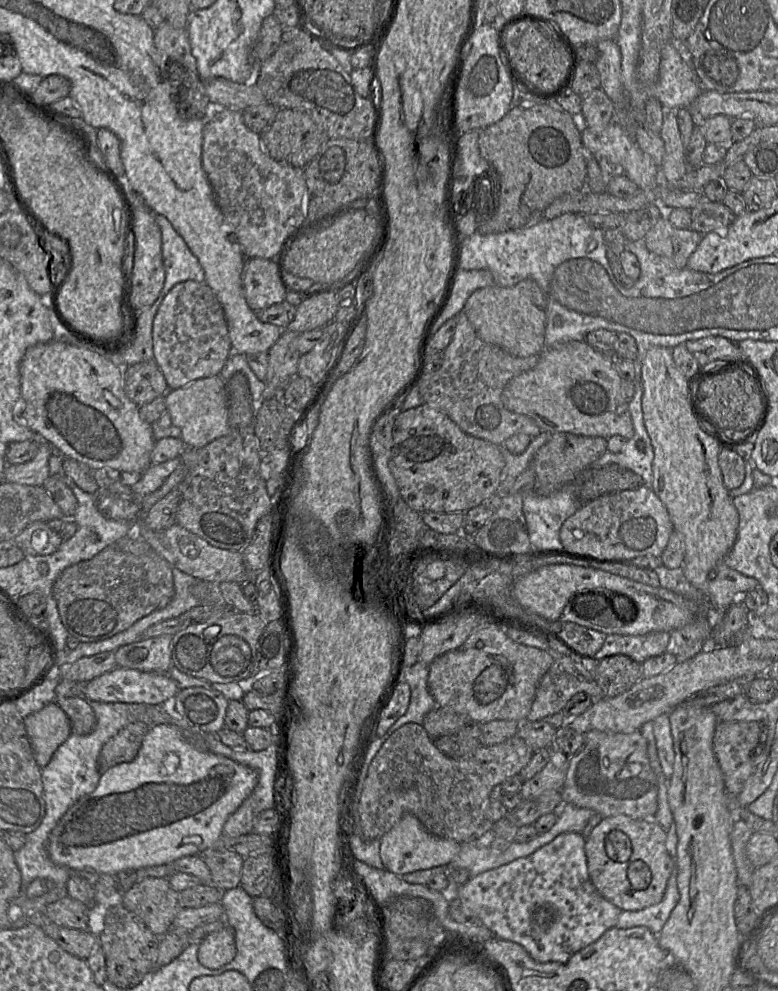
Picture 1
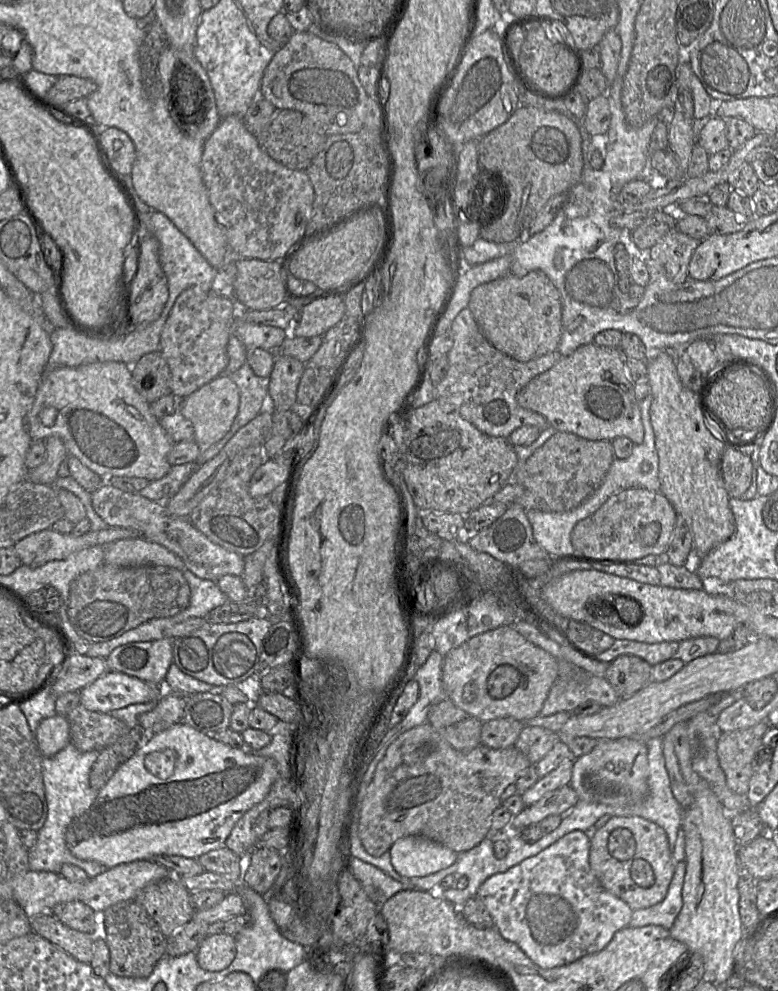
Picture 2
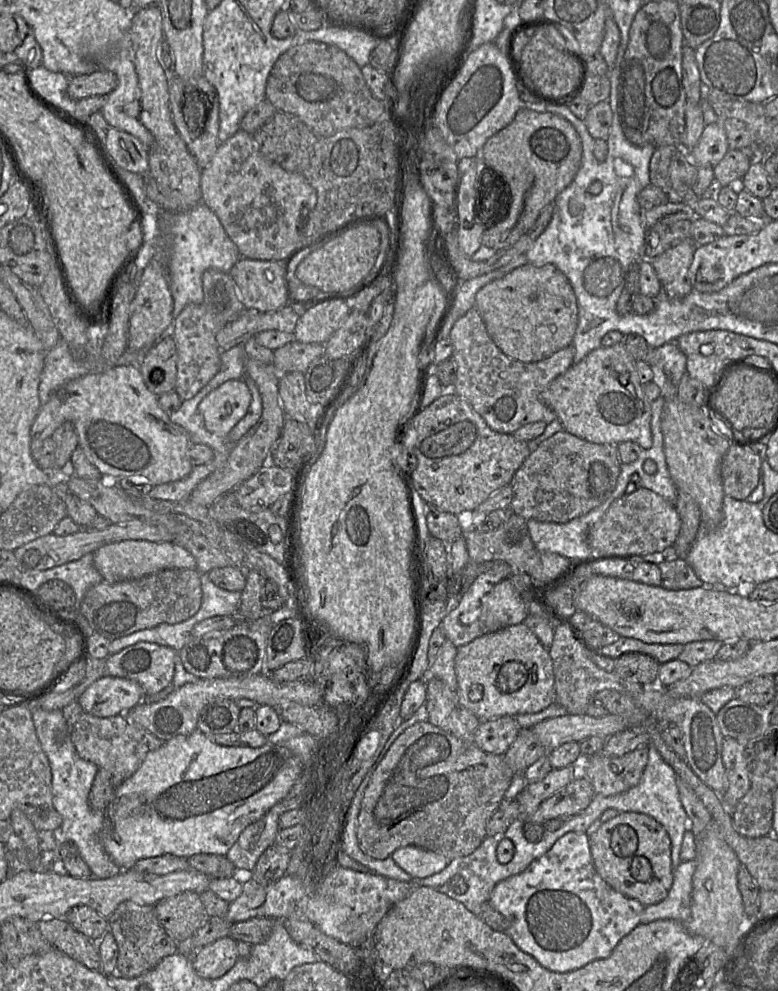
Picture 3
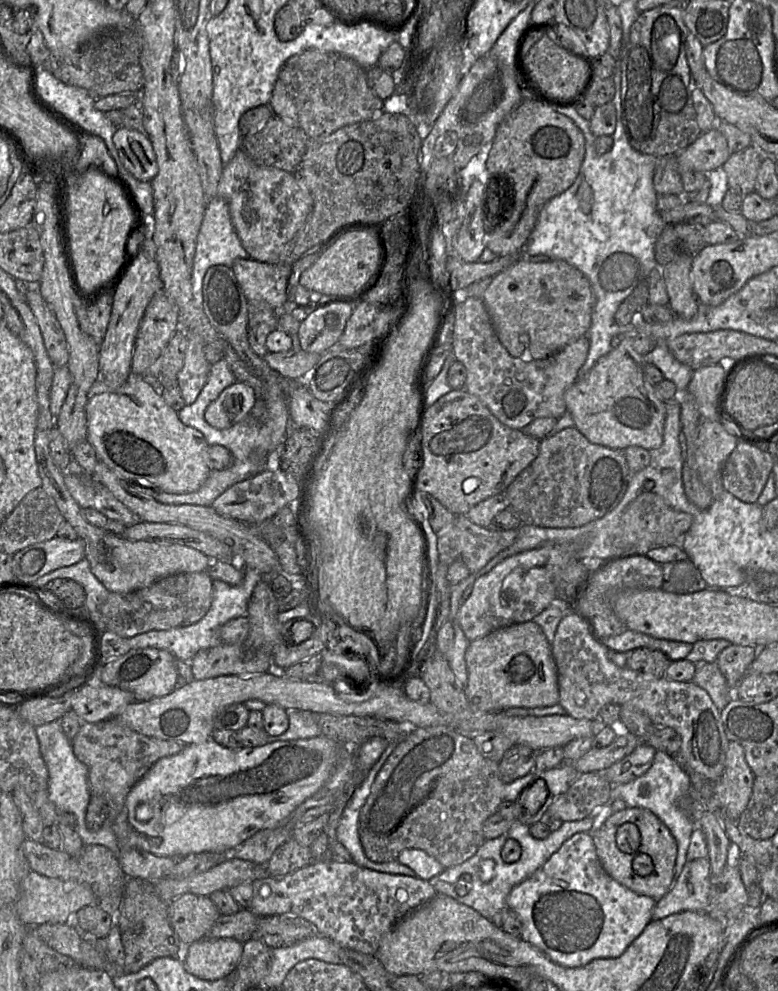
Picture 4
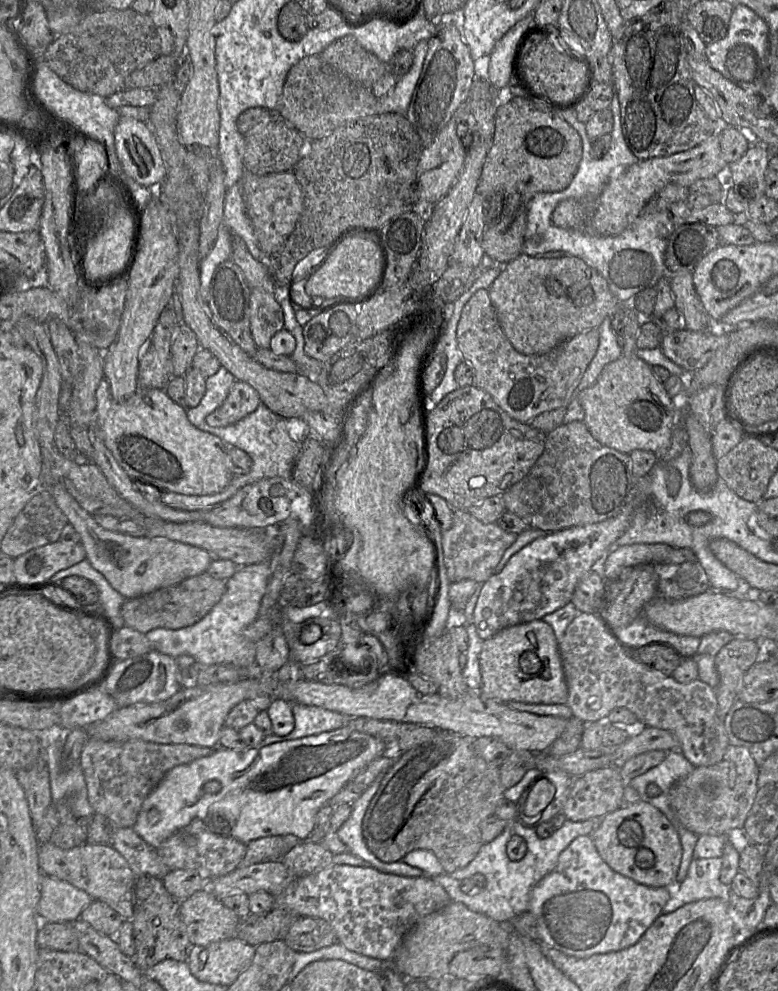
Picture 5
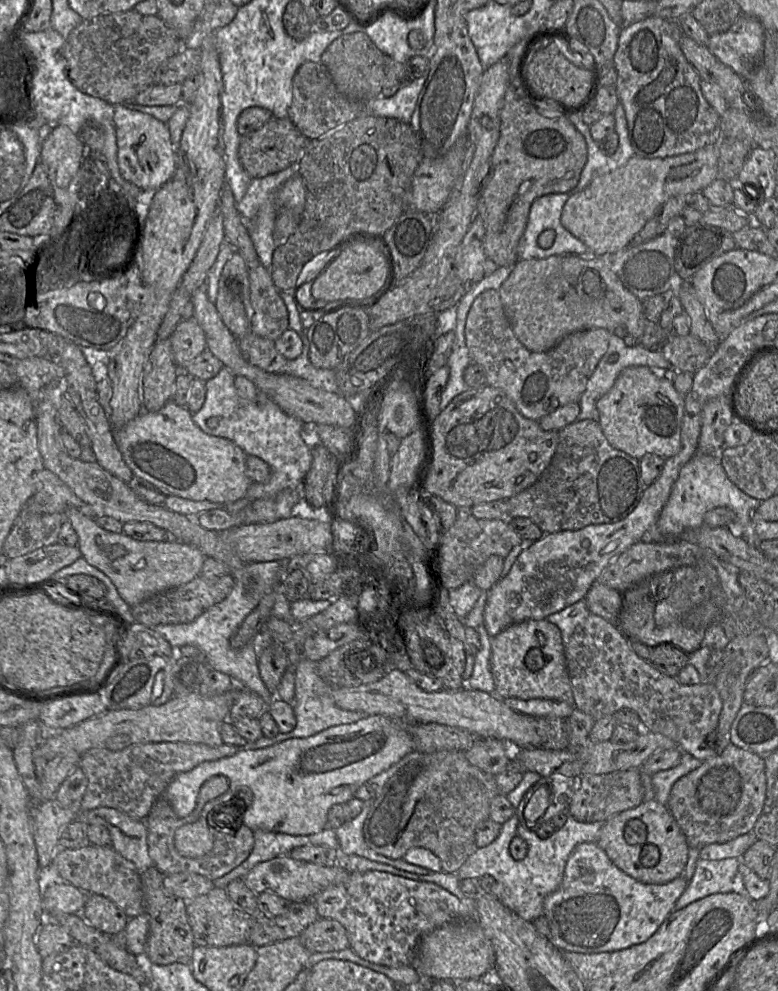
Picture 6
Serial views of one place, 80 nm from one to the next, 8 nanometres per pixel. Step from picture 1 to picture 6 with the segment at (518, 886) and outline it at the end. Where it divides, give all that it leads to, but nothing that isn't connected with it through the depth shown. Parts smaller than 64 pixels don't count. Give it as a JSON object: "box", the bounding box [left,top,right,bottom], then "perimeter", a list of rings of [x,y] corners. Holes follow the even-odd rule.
{"box":[543,842,689,954],"perimeter":[[[595,842],[578,844],[571,852],[559,887],[544,900],[543,915],[551,930],[551,943],[562,952],[596,954],[641,944],[660,927],[689,881],[679,876],[666,884],[644,884],[617,868]]]}

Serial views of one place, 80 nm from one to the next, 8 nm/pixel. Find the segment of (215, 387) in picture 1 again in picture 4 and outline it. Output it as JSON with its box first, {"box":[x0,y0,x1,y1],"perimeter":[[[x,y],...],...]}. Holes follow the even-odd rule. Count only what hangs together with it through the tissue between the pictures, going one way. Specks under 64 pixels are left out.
{"box":[205,381,256,428],"perimeter":[[[236,381],[208,405],[205,419],[212,427],[230,428],[248,416],[255,402],[256,394],[253,388],[244,382]]]}

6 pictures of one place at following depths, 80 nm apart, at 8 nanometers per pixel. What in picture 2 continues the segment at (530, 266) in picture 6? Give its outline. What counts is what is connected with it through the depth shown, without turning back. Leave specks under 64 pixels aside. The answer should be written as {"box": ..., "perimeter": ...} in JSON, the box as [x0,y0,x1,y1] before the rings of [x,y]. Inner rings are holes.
{"box":[467,271,562,362],"perimeter":[[[532,271],[523,277],[507,274],[481,284],[471,292],[467,308],[488,342],[519,362],[557,351],[562,333],[561,297],[541,271]]]}

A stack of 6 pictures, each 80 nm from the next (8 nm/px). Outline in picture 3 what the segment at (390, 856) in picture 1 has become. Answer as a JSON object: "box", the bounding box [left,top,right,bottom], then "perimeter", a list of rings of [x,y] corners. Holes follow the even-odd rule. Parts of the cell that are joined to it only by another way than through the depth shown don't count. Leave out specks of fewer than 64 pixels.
{"box":[392,845,450,878],"perimeter":[[[409,845],[392,854],[396,864],[413,878],[426,878],[442,871],[450,862],[442,854]]]}

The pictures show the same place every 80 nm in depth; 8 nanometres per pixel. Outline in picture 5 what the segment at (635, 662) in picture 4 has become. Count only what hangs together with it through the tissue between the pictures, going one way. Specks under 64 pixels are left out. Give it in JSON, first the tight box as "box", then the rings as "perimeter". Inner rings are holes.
{"box":[629,644,684,676],"perimeter":[[[651,644],[629,651],[636,660],[666,676],[672,676],[684,660],[672,647],[665,644]]]}

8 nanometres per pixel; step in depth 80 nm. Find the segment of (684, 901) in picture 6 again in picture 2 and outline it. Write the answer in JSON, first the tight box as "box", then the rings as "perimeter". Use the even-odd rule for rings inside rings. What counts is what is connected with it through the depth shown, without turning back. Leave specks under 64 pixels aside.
{"box":[629,861,686,930],"perimeter":[[[685,861],[676,863],[675,872],[666,897],[648,908],[633,910],[629,926],[643,927],[657,925],[669,930],[683,906],[682,887],[686,873]]]}

